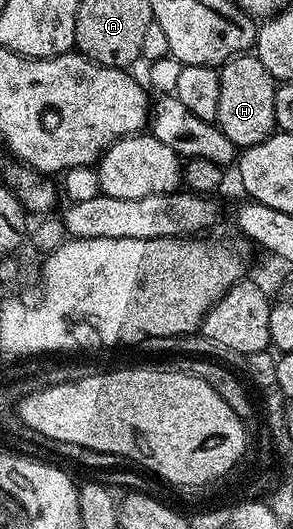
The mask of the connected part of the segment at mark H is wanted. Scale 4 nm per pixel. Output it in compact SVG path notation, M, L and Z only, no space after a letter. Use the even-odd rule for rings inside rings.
M254 53L238 54L218 67L221 93L217 103L215 122L219 130L233 140L237 148L261 144L276 133L275 91L277 83Z

